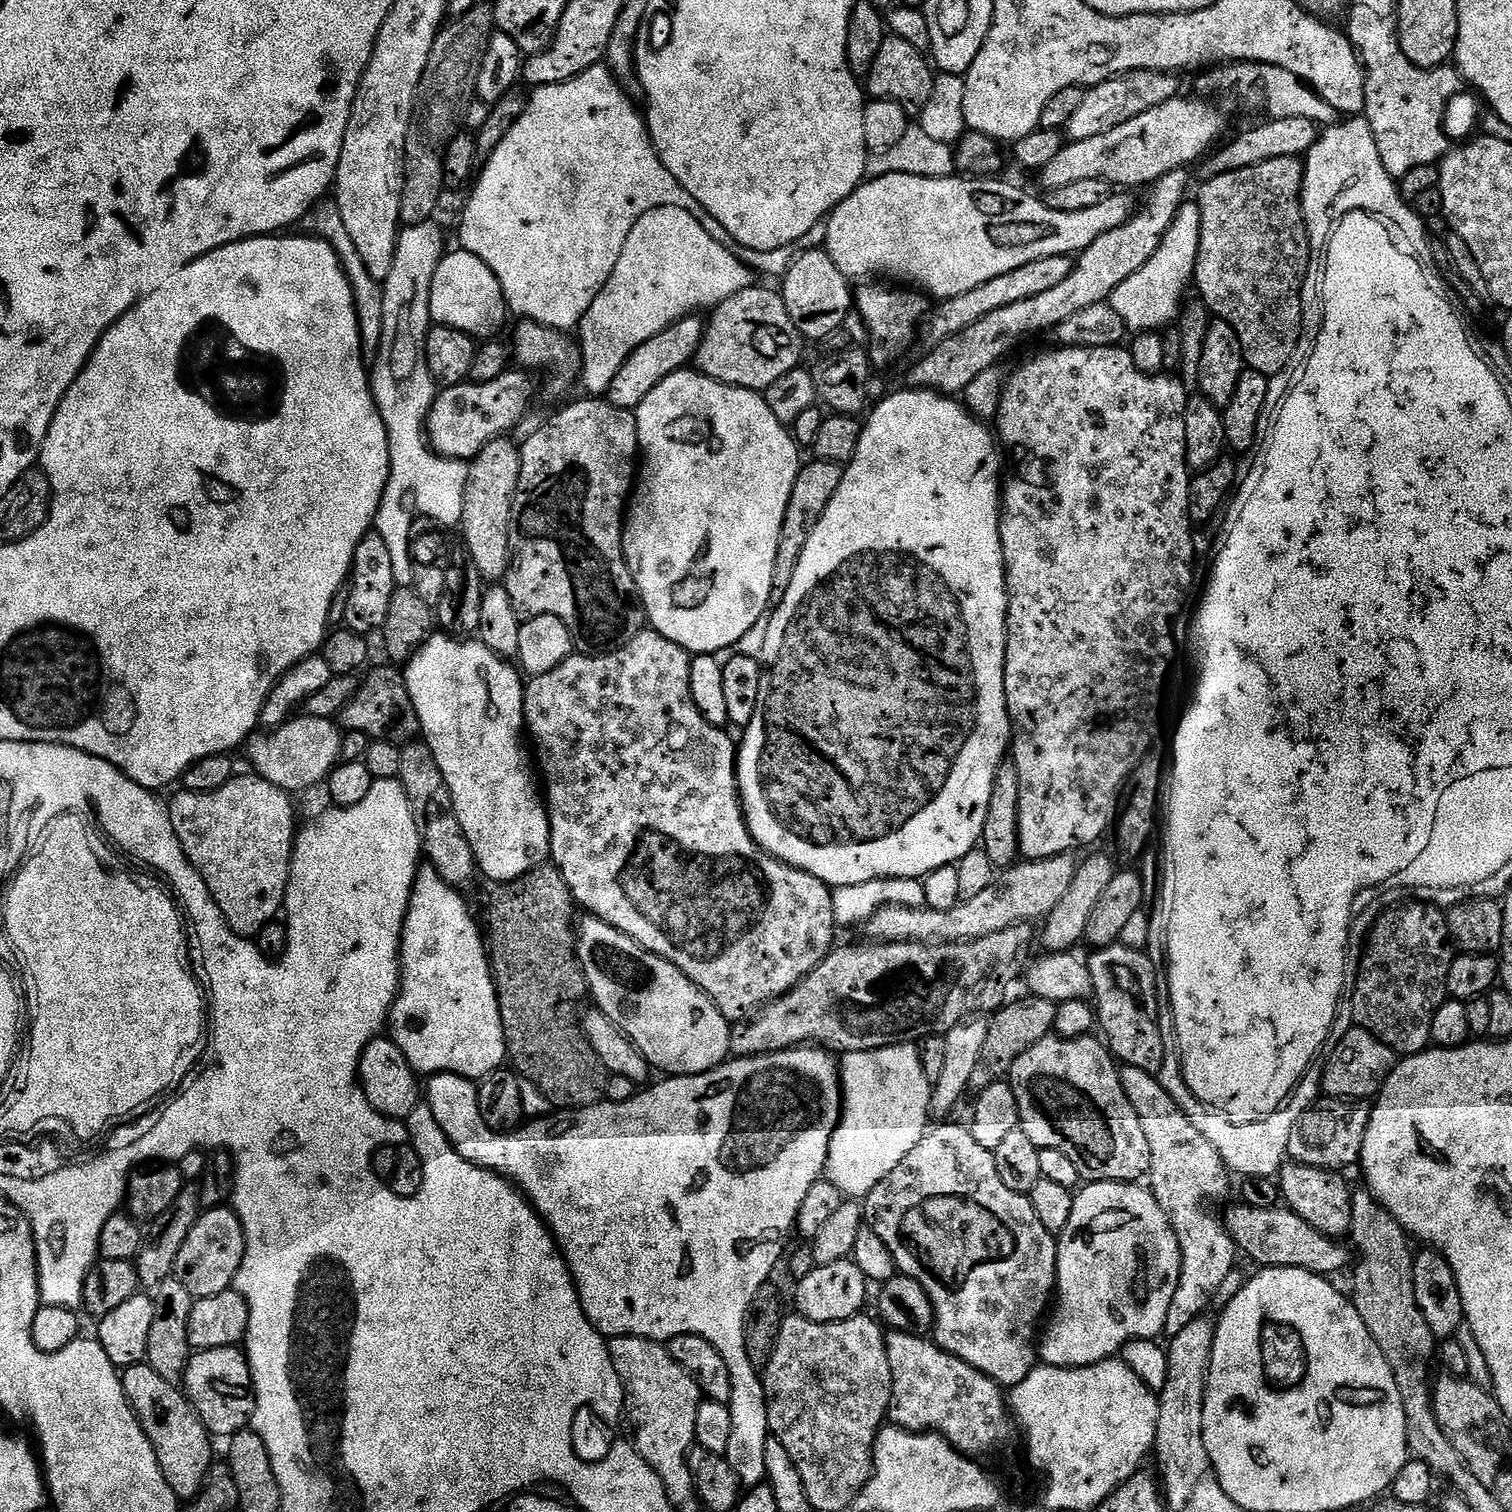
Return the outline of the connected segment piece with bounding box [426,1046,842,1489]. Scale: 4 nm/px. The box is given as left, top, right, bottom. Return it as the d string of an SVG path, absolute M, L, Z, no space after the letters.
M801 1046L771 1052L765 1056L732 1058L713 1071L703 1072L699 1078L664 1078L661 1079L664 1080L661 1084L656 1084L653 1088L645 1087L637 1091L628 1101L607 1101L589 1108L560 1110L552 1114L556 1116L548 1116L545 1120L529 1119L515 1132L492 1132L490 1126L482 1122L477 1085L465 1076L442 1072L433 1075L429 1080L432 1081L429 1082L428 1088L426 1084L426 1103L430 1110L434 1110L434 1119L438 1126L442 1126L442 1134L446 1134L454 1150L458 1150L458 1154L462 1154L466 1162L503 1176L524 1193L528 1203L552 1231L556 1245L572 1272L576 1288L580 1291L586 1318L590 1318L590 1322L599 1332L606 1338L641 1336L643 1340L657 1342L667 1342L682 1334L698 1334L706 1338L706 1342L710 1342L710 1346L714 1346L714 1350L718 1350L722 1358L726 1358L726 1366L730 1366L732 1387L732 1400L727 1406L734 1422L726 1458L745 1489L756 1488L765 1483L768 1474L766 1442L770 1439L768 1407L761 1373L754 1366L754 1362L750 1362L750 1354L746 1354L744 1326L748 1322L748 1312L752 1309L758 1290L771 1281L768 1279L771 1278L780 1255L781 1260L785 1255L790 1244L788 1235L793 1235L798 1210L802 1210L802 1202L806 1199L806 1194L810 1194L810 1186L814 1186L814 1182L825 1175L832 1135L840 1125L842 1111L840 1065L837 1057L820 1046Z

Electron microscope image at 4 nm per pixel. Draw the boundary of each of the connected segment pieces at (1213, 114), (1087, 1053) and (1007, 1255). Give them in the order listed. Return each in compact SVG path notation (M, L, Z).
M1177 98L1170 102L1162 102L1162 106L1154 106L1154 110L1146 110L1146 114L1138 114L1138 118L1130 118L1130 122L1122 122L1122 126L1114 126L1114 130L1106 134L1098 134L1098 138L1065 143L1064 148L1058 150L1054 159L1046 162L1046 166L1040 169L1038 179L1041 186L1044 190L1062 190L1062 186L1074 186L1074 182L1106 180L1109 185L1121 184L1124 187L1121 189L1132 190L1128 188L1136 188L1139 184L1151 186L1158 178L1174 170L1187 169L1188 164L1192 163L1195 165L1201 158L1207 157L1213 145L1221 139L1219 136L1224 132L1224 120L1218 111L1204 106L1203 101L1196 98L1184 99Z
M1049 1034L1042 1038L1036 1045L1030 1046L1028 1050L1016 1062L1010 1075L1010 1083L1014 1090L1014 1098L1018 1102L1019 1127L1034 1142L1034 1146L1045 1148L1046 1150L1062 1150L1074 1166L1078 1166L1081 1177L1085 1181L1095 1182L1097 1180L1119 1180L1121 1182L1140 1182L1151 1173L1152 1159L1150 1158L1150 1142L1146 1142L1146 1133L1142 1131L1142 1122L1138 1122L1138 1114L1134 1106L1130 1106L1130 1098L1126 1098L1126 1090L1122 1090L1120 1081L1120 1068L1114 1059L1107 1043L1095 1035L1074 1038L1073 1040L1063 1040L1061 1036Z
M952 1122L937 1123L940 1124L937 1128L935 1125L931 1130L925 1132L922 1142L918 1142L918 1146L914 1146L914 1150L910 1150L910 1154L906 1154L906 1158L902 1158L902 1162L898 1162L898 1166L894 1166L894 1170L890 1170L890 1174L886 1174L886 1178L882 1178L882 1182L878 1182L878 1186L874 1186L874 1190L870 1190L870 1194L862 1204L864 1219L867 1227L872 1228L874 1234L878 1234L878 1238L882 1238L882 1242L886 1242L890 1254L894 1254L899 1275L914 1278L914 1282L918 1282L926 1290L932 1305L936 1308L934 1343L942 1350L962 1358L962 1362L974 1366L979 1372L989 1376L995 1384L1011 1390L1014 1385L1022 1382L1022 1378L1026 1378L1026 1374L1030 1374L1038 1366L1038 1329L1053 1303L1056 1291L1059 1266L1056 1257L1058 1240L1053 1233L1046 1230L1046 1226L1042 1226L1042 1222L1038 1222L1038 1214L1034 1214L1031 1199L1014 1190L1009 1190L1002 1182L1002 1178L998 1178L995 1151L981 1146L978 1138L974 1138L971 1127L964 1125L963 1128L960 1124L948 1123Z

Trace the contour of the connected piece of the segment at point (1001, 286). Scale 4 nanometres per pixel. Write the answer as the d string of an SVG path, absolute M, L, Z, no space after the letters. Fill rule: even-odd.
M1071 256L1038 258L1038 262L1026 262L1026 266L1018 266L1018 270L1010 270L1010 274L998 274L998 278L990 278L990 282L982 282L982 286L974 286L974 290L966 290L966 294L958 294L949 300L940 300L926 324L931 343L941 344L943 340L954 334L962 334L962 330L974 326L974 322L982 322L986 314L994 314L994 310L1002 310L1002 306L1014 306L1014 302L1026 302L1026 298L1034 298L1046 290L1054 290L1054 286L1059 286L1065 278L1070 278L1073 263Z

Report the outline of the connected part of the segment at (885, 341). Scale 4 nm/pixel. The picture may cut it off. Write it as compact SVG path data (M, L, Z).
M864 282L854 292L854 308L864 320L868 331L867 347L870 349L871 363L877 369L890 367L915 342L916 327L925 323L930 312L930 300L927 295L908 286L887 288L884 284L887 283Z

